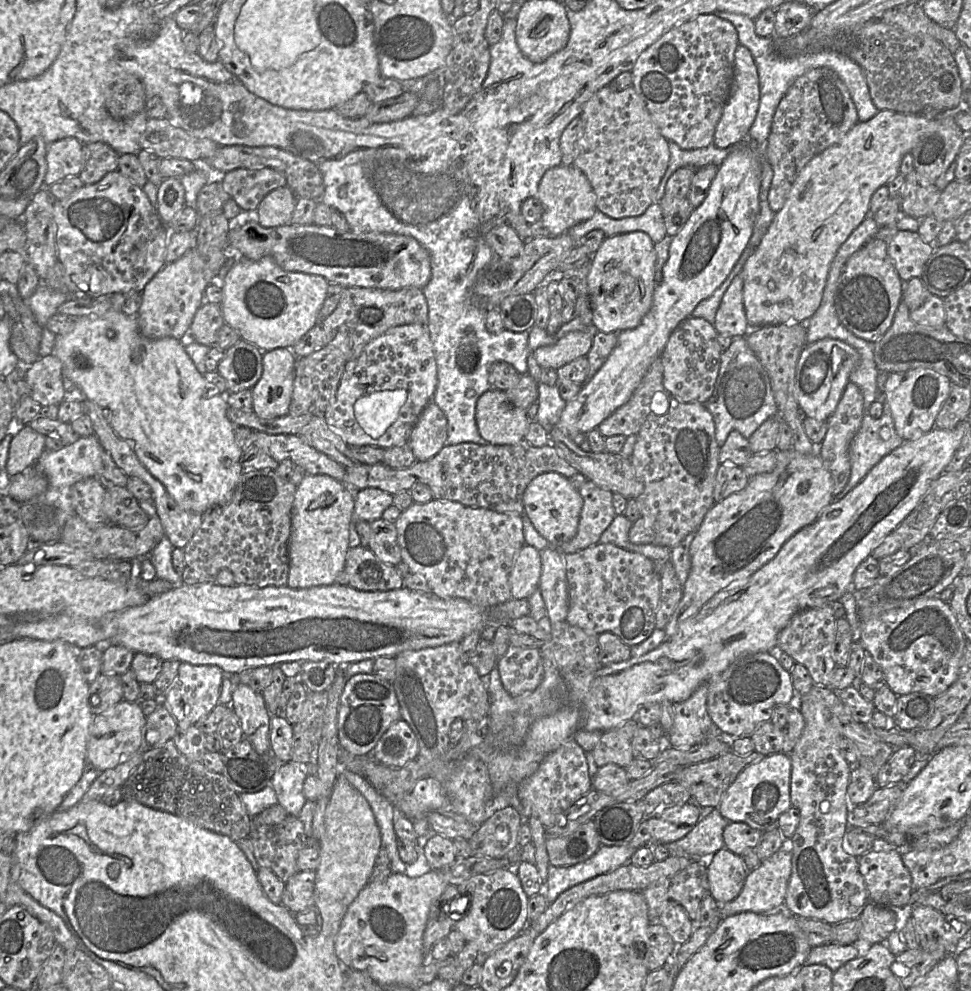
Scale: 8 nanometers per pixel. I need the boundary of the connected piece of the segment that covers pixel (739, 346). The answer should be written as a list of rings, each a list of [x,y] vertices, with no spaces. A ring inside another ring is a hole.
[[[745,337],[733,338],[730,347],[722,352],[713,393],[704,405],[712,414],[719,447],[724,445],[731,431],[749,439],[763,422],[778,414],[770,378]]]

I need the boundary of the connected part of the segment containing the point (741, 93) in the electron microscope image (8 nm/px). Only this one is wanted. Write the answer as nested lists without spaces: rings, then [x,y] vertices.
[[[739,44],[735,51],[733,79],[727,102],[716,125],[713,144],[718,148],[735,147],[746,142],[759,108],[760,84],[758,70],[750,50]]]

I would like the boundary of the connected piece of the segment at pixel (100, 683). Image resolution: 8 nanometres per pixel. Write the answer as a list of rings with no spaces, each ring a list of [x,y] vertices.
[[[102,674],[89,684],[88,707],[93,715],[100,714],[123,700],[120,676]]]

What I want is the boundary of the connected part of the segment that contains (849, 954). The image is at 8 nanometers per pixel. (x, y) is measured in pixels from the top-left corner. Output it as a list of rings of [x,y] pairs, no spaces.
[[[830,943],[828,945],[812,947],[805,964],[825,965],[834,973],[848,961],[859,956],[858,945],[859,943],[851,945]]]

